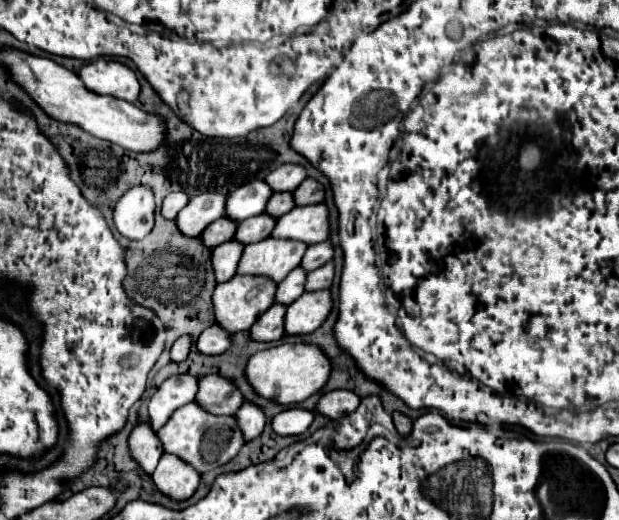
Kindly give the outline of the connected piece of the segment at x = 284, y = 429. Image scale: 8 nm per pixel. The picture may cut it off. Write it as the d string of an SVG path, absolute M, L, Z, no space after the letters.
M286 409L270 421L270 427L276 435L290 437L290 435L304 433L312 421L314 421L314 413L306 409Z

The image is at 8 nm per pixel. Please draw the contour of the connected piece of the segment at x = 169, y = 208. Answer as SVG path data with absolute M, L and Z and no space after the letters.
M168 193L168 197L164 197L162 201L162 215L164 219L174 219L176 213L188 203L188 195L186 193Z

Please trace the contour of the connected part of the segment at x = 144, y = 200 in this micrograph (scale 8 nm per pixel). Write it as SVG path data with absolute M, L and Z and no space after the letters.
M144 185L126 191L114 207L114 225L118 233L130 241L144 239L154 225L152 191Z

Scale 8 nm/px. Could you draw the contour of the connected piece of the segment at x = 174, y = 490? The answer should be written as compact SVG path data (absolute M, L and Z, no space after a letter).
M162 455L156 471L152 473L152 481L160 493L164 493L172 501L186 501L194 495L200 475L180 461L174 455Z

